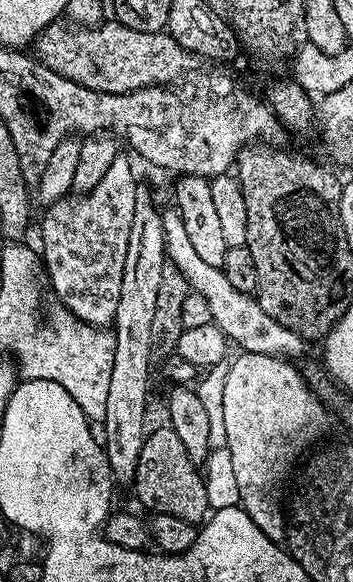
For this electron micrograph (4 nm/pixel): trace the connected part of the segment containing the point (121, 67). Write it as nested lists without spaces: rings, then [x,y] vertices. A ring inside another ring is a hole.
[[[58,21],[47,25],[38,33],[36,39],[31,44],[32,54],[38,63],[47,65],[47,69],[51,69],[55,73],[59,73],[59,77],[67,77],[71,81],[75,81],[79,85],[83,85],[92,91],[99,93],[107,93],[108,95],[130,95],[132,91],[138,91],[144,87],[159,87],[162,85],[173,85],[180,75],[185,75],[192,69],[195,63],[194,56],[190,55],[187,49],[183,49],[183,45],[179,45],[179,41],[172,39],[165,31],[156,31],[155,33],[139,33],[139,29],[127,29],[127,25],[116,21],[102,21],[96,25],[78,25],[72,21]]]

